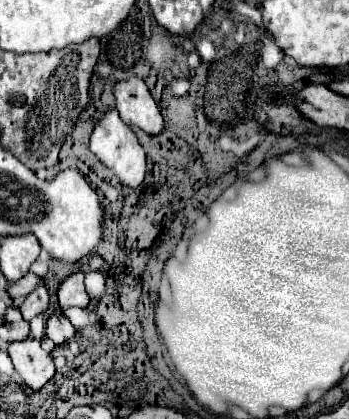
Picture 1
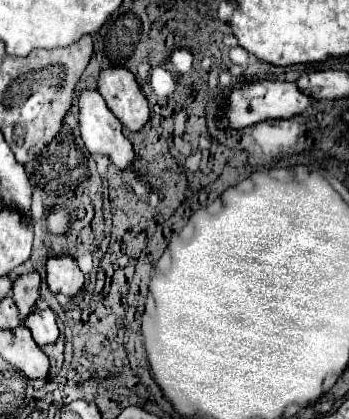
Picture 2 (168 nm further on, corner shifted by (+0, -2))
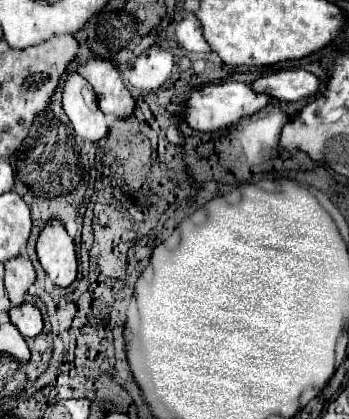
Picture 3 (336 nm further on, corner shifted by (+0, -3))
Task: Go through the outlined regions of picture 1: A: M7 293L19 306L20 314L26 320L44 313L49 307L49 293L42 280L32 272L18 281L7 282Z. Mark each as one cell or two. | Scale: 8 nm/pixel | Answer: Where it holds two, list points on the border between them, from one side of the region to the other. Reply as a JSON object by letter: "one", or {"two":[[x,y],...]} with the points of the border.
{"A":{"two":[[41,280],[29,293],[17,303]]}}

